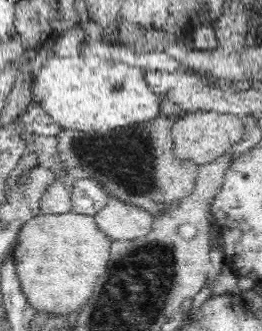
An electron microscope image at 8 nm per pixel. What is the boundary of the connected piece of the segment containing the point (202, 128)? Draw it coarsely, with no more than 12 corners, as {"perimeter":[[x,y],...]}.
{"perimeter":[[189,113],[173,126],[175,153],[210,164],[245,134],[244,117]]}

